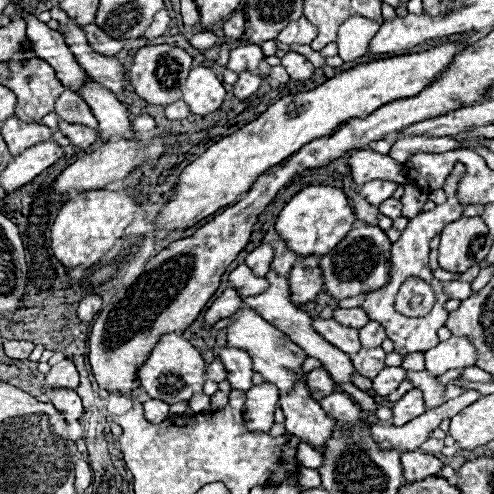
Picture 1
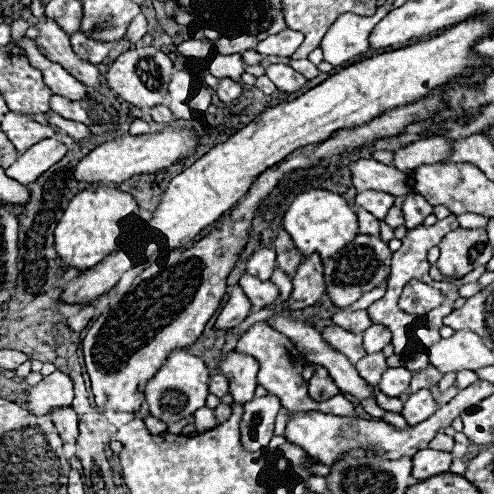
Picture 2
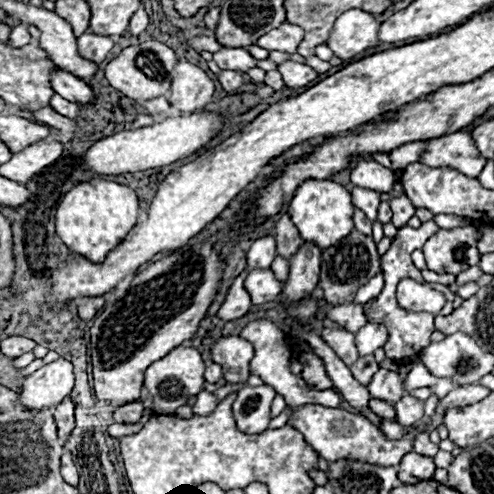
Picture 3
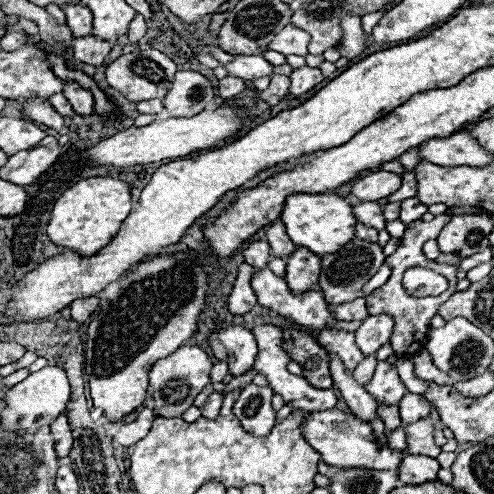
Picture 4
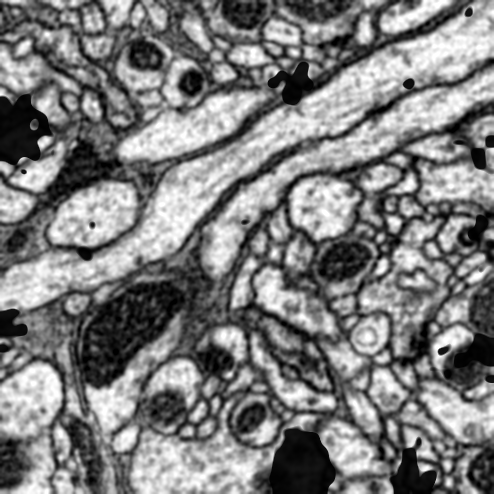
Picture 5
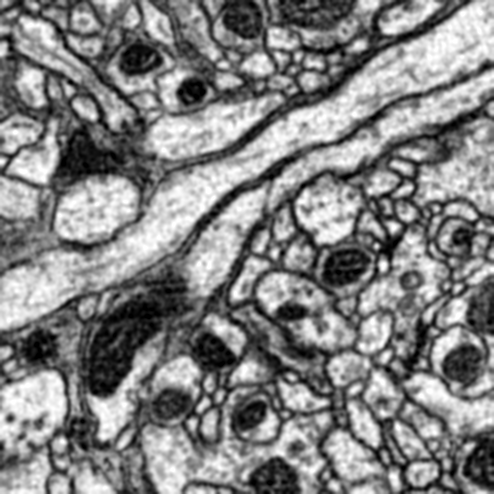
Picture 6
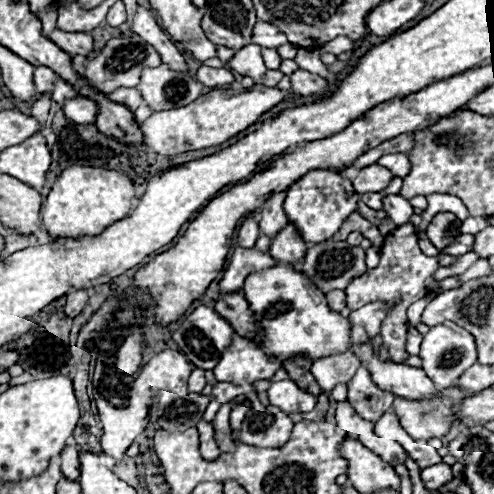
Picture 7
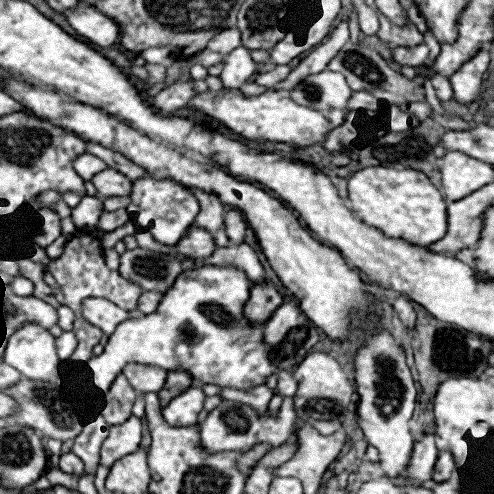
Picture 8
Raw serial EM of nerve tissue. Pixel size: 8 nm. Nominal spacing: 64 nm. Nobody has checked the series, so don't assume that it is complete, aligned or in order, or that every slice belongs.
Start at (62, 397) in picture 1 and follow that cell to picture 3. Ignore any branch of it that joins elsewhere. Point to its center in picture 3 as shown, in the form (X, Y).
(65, 410)

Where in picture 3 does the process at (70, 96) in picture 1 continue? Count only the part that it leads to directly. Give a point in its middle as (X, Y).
(64, 107)

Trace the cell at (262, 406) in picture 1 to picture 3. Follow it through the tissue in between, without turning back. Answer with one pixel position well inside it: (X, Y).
(252, 406)

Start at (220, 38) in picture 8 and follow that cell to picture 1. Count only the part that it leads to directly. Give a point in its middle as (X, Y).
(303, 32)

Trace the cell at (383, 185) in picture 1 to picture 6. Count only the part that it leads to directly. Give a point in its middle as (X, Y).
(367, 222)

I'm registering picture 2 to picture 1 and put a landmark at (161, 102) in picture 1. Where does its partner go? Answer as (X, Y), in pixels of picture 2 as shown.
(150, 107)

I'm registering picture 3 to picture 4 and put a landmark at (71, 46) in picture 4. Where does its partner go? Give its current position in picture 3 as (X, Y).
(71, 45)

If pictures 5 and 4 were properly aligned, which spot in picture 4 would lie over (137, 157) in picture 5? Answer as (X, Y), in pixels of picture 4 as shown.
(129, 154)

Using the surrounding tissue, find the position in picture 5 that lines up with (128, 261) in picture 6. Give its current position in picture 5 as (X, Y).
(126, 262)

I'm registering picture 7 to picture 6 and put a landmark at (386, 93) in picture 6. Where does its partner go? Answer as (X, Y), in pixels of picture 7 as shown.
(375, 89)

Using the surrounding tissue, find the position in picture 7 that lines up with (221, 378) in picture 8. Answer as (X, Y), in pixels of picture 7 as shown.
(258, 373)

